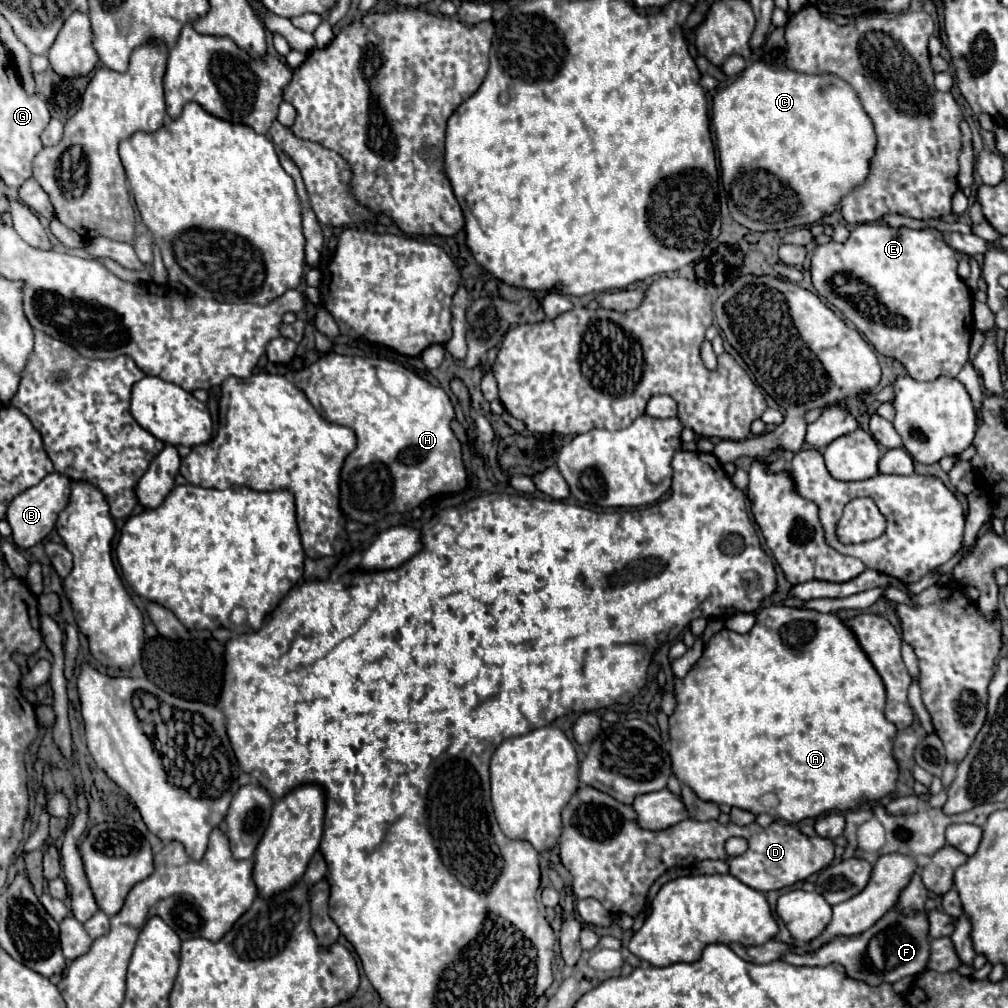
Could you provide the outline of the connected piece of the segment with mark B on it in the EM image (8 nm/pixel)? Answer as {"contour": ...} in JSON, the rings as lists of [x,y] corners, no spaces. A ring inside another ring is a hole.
{"contour":[[[53,472],[53,474],[45,476],[37,486],[31,486],[29,490],[25,490],[13,498],[13,502],[9,504],[9,510],[7,510],[7,522],[13,528],[13,540],[17,546],[31,548],[53,530],[59,512],[69,502],[69,484],[71,484],[71,480],[67,480],[67,476]]]}

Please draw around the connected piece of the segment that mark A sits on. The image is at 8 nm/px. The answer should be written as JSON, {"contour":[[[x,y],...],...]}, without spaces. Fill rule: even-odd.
{"contour":[[[787,606],[761,608],[757,612],[757,624],[753,626],[751,632],[737,634],[731,630],[721,630],[707,642],[701,660],[691,668],[691,672],[683,680],[675,678],[675,698],[677,698],[677,708],[673,716],[669,718],[673,772],[679,778],[679,782],[693,788],[701,800],[737,806],[753,814],[767,812],[775,818],[781,818],[793,824],[803,818],[817,818],[831,810],[837,810],[837,812],[853,810],[867,800],[869,802],[879,800],[895,790],[895,784],[899,778],[899,766],[893,758],[893,740],[895,740],[897,728],[893,722],[885,718],[885,684],[879,672],[875,670],[875,666],[871,664],[871,660],[867,658],[867,654],[863,652],[863,648],[859,646],[859,640],[853,634],[853,630],[837,614],[821,614],[817,610],[787,608]],[[767,792],[777,796],[779,800],[777,806],[767,808],[763,806],[763,802],[751,802],[761,798]]]}

